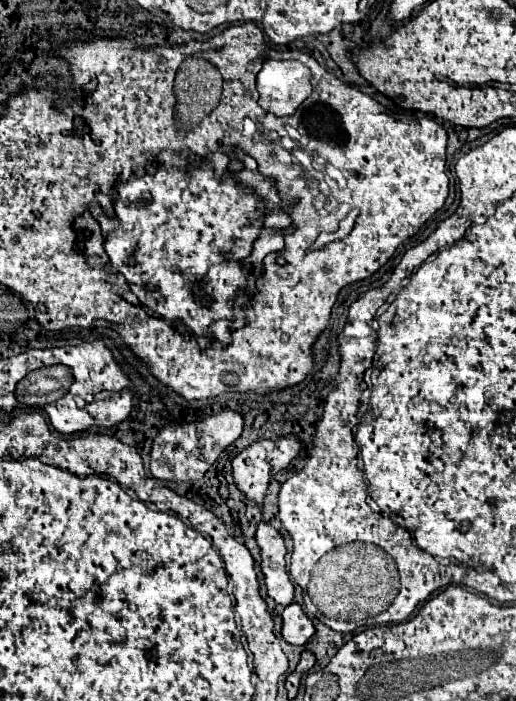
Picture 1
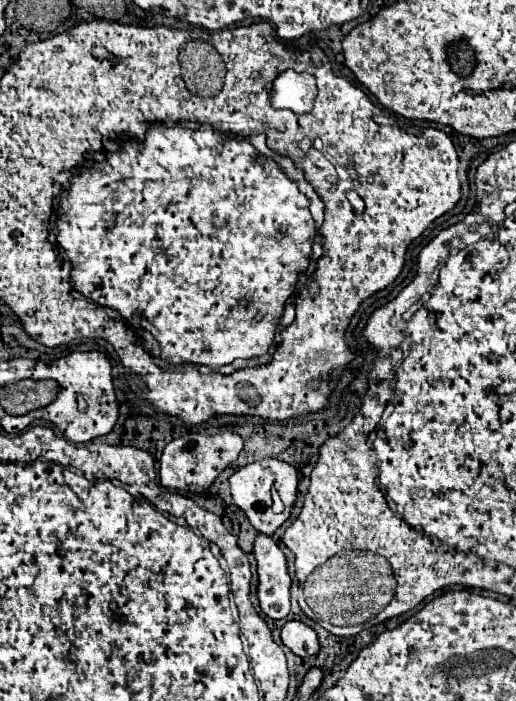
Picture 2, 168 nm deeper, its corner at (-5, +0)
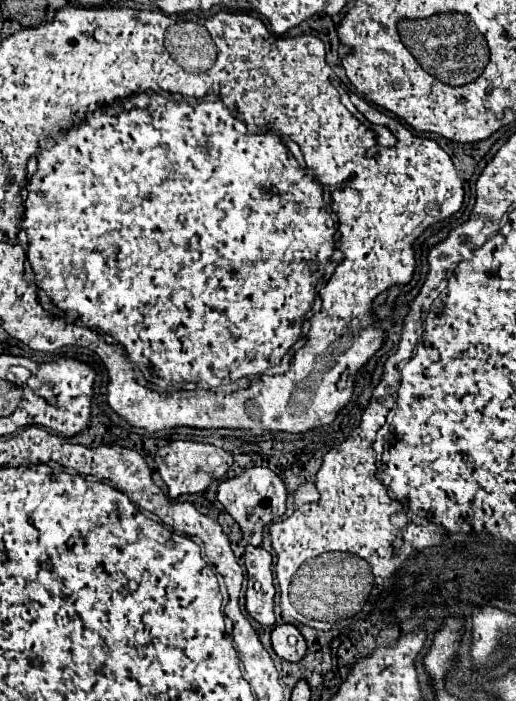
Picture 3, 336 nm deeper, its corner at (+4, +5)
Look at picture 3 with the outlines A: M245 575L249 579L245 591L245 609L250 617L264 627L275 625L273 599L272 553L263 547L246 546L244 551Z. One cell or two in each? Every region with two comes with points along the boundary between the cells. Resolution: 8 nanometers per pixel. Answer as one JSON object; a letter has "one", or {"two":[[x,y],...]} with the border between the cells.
{"A":"one"}

